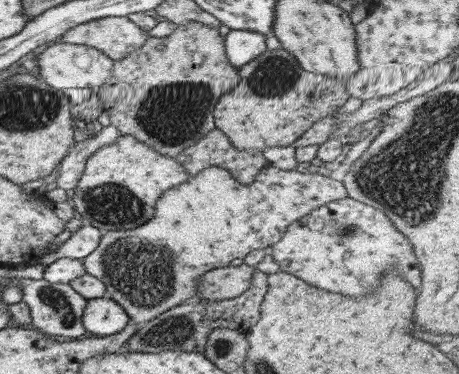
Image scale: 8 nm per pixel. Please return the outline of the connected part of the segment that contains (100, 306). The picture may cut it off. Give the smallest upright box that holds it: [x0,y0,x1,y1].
[81,297,128,337]

